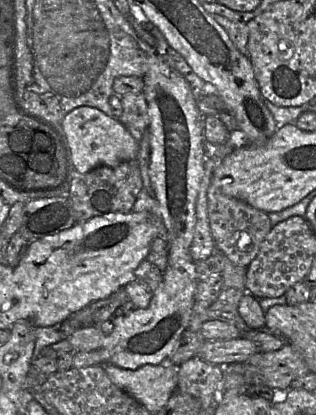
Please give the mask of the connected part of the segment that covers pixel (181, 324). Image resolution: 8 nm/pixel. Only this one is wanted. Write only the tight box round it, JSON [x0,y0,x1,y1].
[100,72,205,370]

